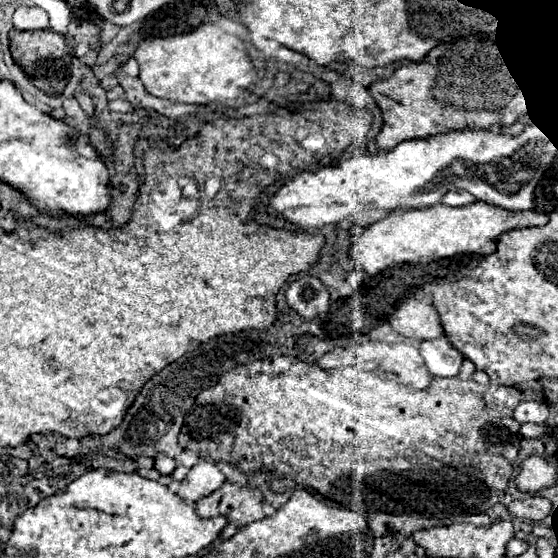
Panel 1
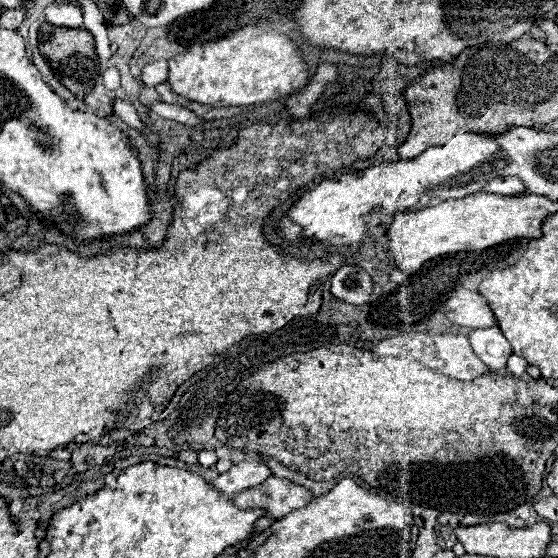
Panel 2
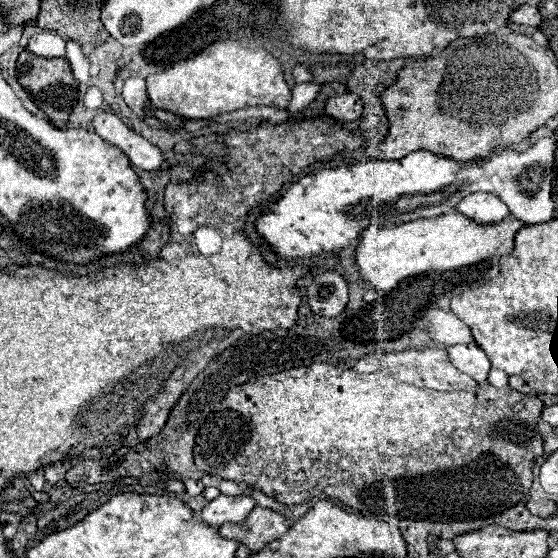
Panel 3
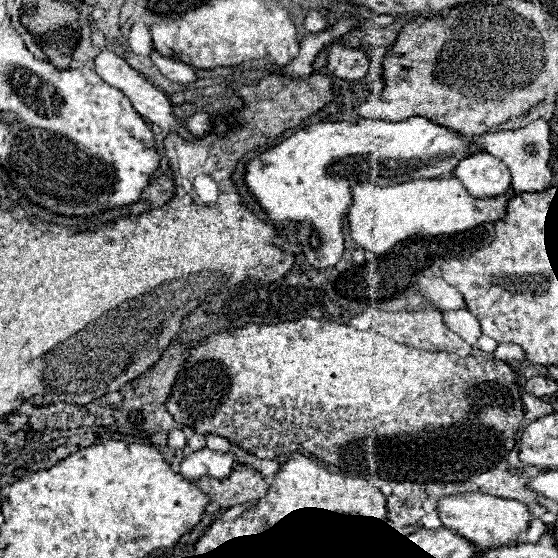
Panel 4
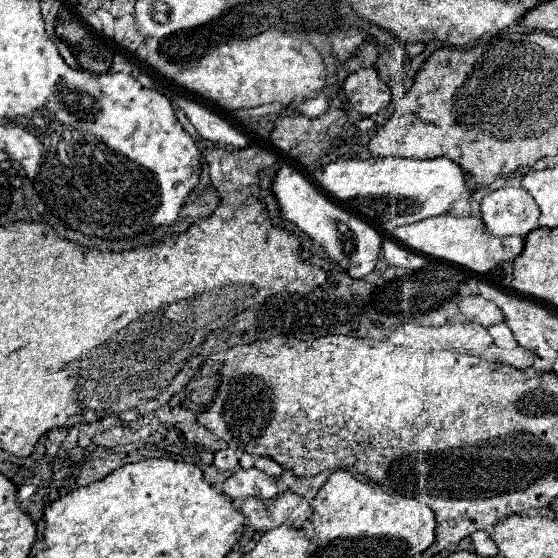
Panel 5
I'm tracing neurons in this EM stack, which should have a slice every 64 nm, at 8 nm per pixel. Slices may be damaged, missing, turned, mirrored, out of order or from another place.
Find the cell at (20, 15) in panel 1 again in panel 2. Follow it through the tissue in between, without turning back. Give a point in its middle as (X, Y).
(64, 14)

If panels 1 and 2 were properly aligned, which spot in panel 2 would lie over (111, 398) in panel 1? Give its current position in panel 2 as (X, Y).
(142, 407)

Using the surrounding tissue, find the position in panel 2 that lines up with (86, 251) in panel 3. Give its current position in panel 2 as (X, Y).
(94, 241)

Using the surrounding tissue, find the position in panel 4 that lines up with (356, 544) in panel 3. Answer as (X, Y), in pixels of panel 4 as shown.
(335, 501)

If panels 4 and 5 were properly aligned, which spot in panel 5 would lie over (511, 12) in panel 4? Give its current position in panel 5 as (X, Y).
(537, 49)

